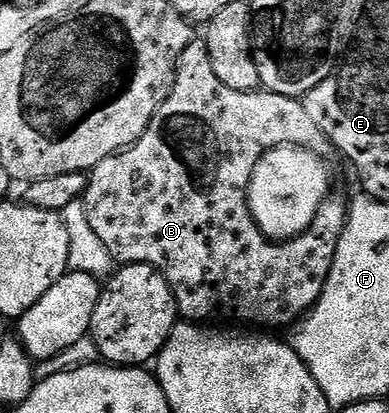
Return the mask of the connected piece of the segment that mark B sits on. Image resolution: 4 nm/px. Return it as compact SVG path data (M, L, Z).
M194 38L177 59L177 76L167 101L163 101L163 105L157 110L155 117L151 117L147 129L139 137L139 141L131 147L126 147L124 151L99 161L99 165L95 165L93 170L88 172L89 184L83 196L87 221L91 221L91 229L95 229L99 241L103 241L103 245L107 245L107 253L111 253L111 257L118 264L146 263L162 275L167 281L167 285L173 290L173 300L177 303L177 313L182 320L204 324L206 321L238 319L241 322L238 324L252 325L257 329L289 326L292 328L302 316L312 311L323 293L323 285L331 273L335 249L339 245L339 237L345 228L349 208L346 200L336 199L336 197L327 198L323 201L315 221L311 221L309 228L296 239L274 241L266 237L253 220L253 214L249 208L249 182L255 165L259 165L262 157L272 147L284 146L306 147L309 151L318 153L324 152L324 147L327 147L325 134L319 129L319 125L315 125L315 121L311 121L304 102L292 95L280 95L274 91L264 89L240 91L223 85L223 81L219 81L219 77L215 77L215 69L211 69L211 57L204 38Z

